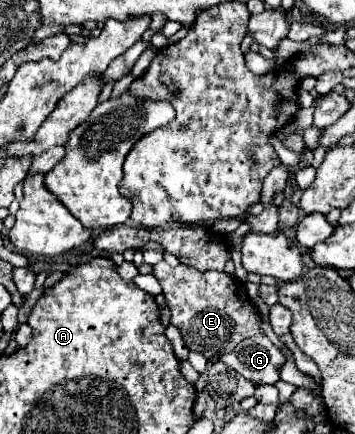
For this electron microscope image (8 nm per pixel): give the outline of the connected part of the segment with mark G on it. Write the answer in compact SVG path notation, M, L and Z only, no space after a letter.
M266 335L244 339L232 353L220 359L254 385L274 385L284 365L284 355Z

